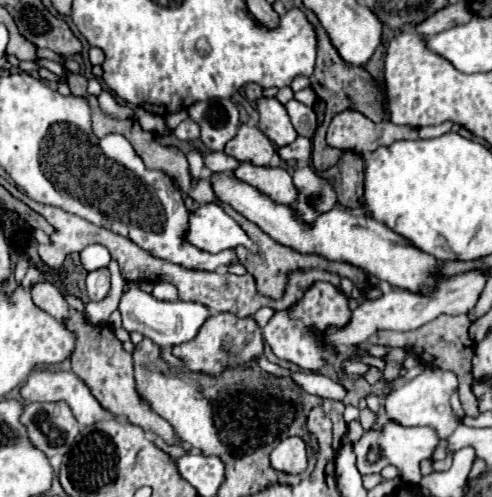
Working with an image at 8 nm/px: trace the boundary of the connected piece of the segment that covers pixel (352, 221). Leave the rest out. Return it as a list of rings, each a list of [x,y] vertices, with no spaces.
[[[212,174],[210,182],[214,186],[216,196],[222,202],[232,204],[234,210],[238,210],[244,218],[258,224],[268,236],[272,236],[276,242],[290,246],[298,252],[310,254],[316,252],[328,260],[348,262],[352,266],[362,268],[370,276],[378,278],[380,282],[388,282],[394,288],[402,288],[408,292],[432,292],[440,280],[432,280],[432,264],[436,264],[434,256],[428,256],[426,252],[420,252],[410,240],[404,240],[404,236],[392,232],[386,224],[380,224],[378,220],[370,216],[354,216],[346,210],[334,208],[322,216],[318,216],[316,224],[306,226],[296,220],[292,208],[274,204],[268,196],[260,194],[256,188],[236,180],[232,174]]]

